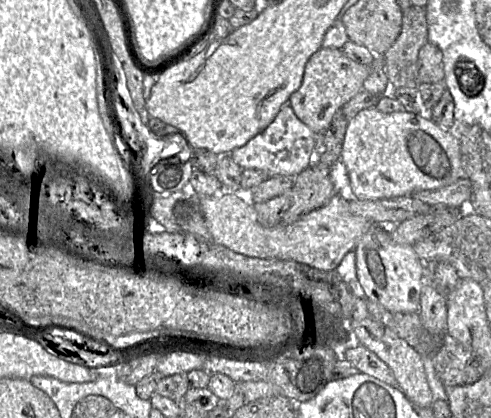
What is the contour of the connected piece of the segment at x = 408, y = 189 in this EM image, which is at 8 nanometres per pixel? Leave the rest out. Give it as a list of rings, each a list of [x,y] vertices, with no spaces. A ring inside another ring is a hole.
[[[371,108],[362,110],[352,117],[346,129],[340,160],[346,167],[353,198],[358,200],[388,199],[408,196],[420,190],[436,190],[464,178],[464,171],[461,165],[460,140],[455,133],[452,133],[450,130],[442,129],[431,118],[424,118],[418,114],[405,111],[385,114],[379,112],[376,108]]]

